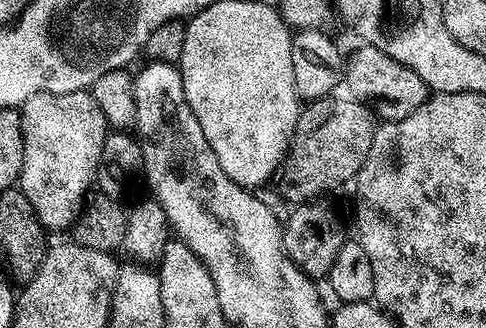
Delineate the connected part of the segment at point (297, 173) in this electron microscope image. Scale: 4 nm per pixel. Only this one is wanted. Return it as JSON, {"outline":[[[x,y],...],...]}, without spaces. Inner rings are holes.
{"outline":[[[350,97],[335,98],[312,99],[300,110],[291,145],[287,149],[283,180],[279,183],[279,191],[288,199],[288,204],[310,203],[326,196],[323,195],[326,191],[331,191],[342,183],[350,184],[359,174],[361,165],[365,165],[365,157],[369,157],[369,145],[373,145],[377,118],[367,108],[370,106],[366,102]]]}

